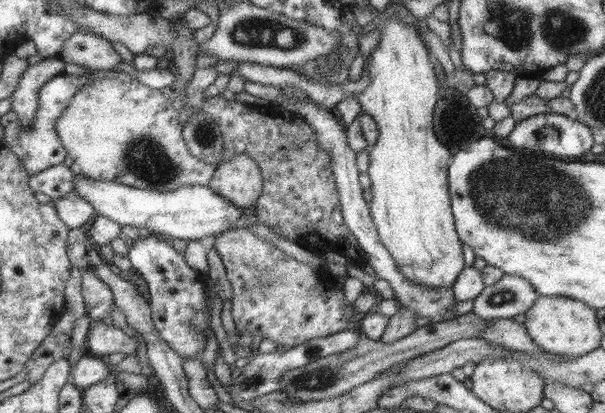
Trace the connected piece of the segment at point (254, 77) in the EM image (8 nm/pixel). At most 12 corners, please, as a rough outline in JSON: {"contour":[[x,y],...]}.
{"contour":[[378,17],[356,80],[240,63],[228,76],[353,97],[377,126],[368,208],[397,272],[426,289],[465,262],[422,37]]}

